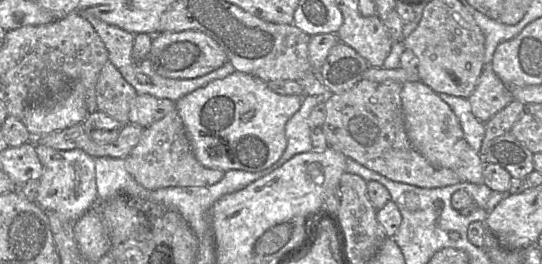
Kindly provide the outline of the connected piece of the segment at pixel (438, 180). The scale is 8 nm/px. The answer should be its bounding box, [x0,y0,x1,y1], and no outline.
[322,79,461,188]

